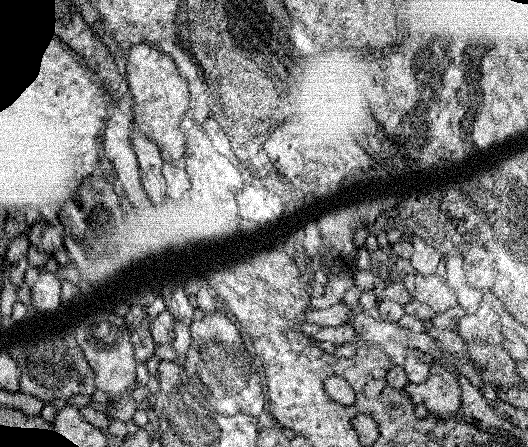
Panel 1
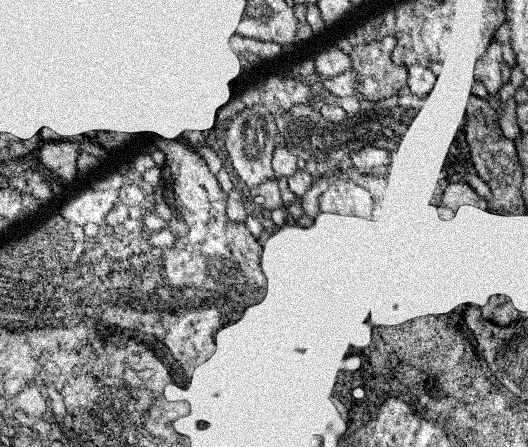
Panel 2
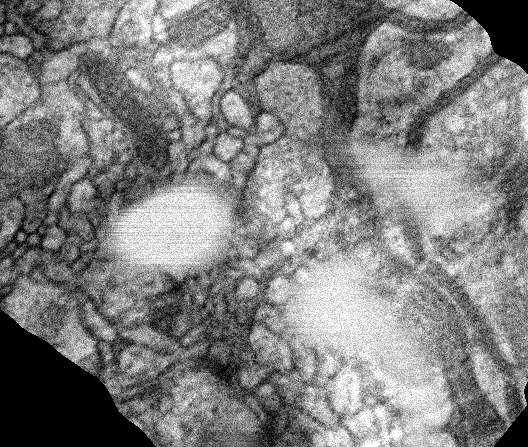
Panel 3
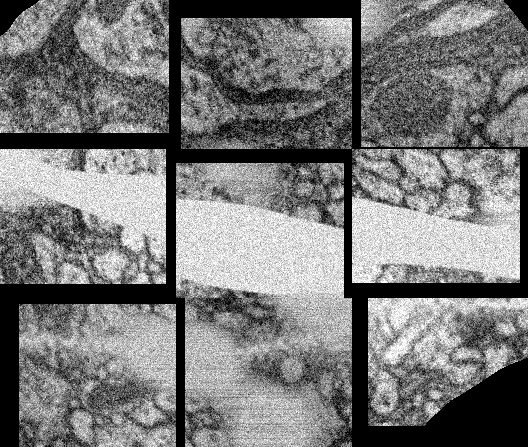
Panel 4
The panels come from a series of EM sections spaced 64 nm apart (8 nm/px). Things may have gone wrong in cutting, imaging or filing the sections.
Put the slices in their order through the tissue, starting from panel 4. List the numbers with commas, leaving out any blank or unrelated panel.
4, 3, 2, 1

